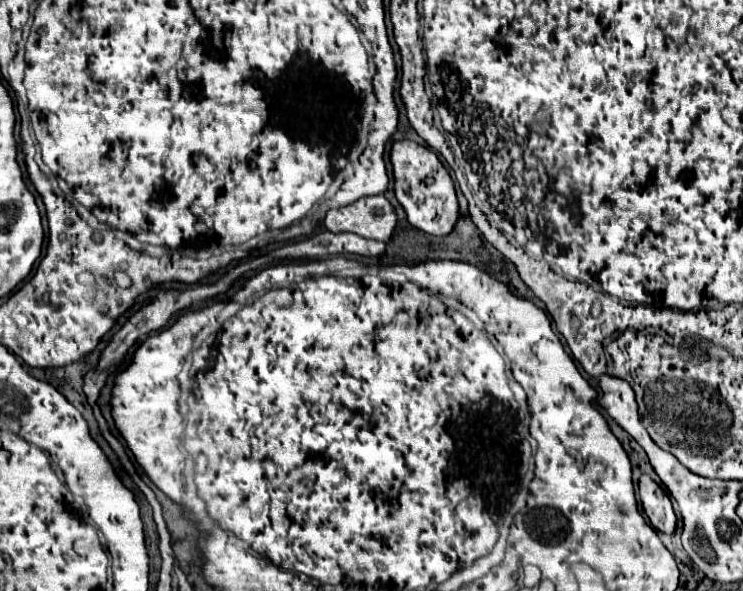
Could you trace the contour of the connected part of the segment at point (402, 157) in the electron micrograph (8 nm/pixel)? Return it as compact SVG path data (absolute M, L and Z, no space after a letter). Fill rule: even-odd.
M396 140L390 148L390 164L394 172L394 194L404 208L408 222L432 236L450 234L458 220L458 200L454 182L438 156L418 142Z

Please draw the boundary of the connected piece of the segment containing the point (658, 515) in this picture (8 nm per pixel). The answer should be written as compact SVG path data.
M650 476L638 478L638 492L650 524L664 534L672 534L676 530L676 514L668 494Z

